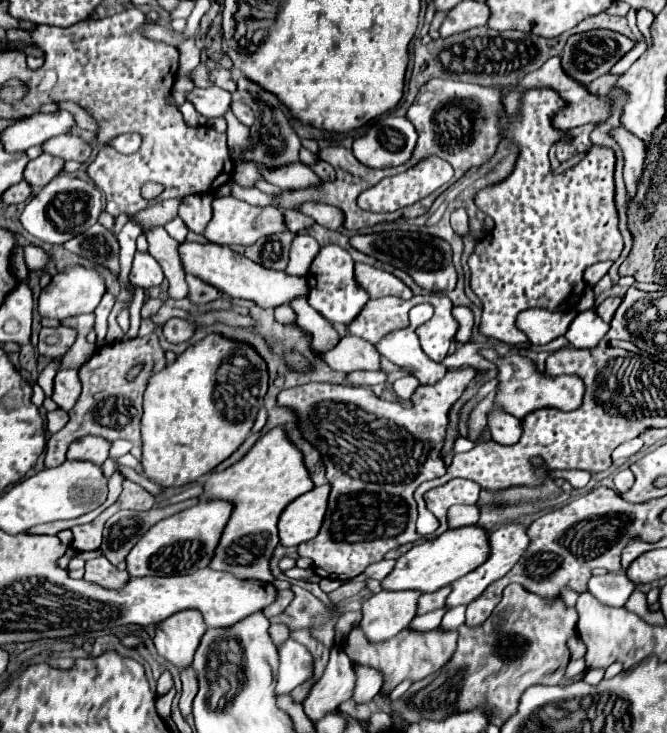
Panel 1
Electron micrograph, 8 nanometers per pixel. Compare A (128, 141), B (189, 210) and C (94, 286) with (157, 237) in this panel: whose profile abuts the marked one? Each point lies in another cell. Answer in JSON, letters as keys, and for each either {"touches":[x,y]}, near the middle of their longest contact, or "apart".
{"A":"apart","B":"apart","C":"apart"}

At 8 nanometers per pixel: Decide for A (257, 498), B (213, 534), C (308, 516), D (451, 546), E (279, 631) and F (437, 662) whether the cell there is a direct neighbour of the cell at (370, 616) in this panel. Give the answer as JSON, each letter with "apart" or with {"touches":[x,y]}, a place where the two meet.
{"A":"apart","B":"apart","C":"apart","D":{"touches":[403,590]},"E":"apart","F":{"touches":[378,641]}}

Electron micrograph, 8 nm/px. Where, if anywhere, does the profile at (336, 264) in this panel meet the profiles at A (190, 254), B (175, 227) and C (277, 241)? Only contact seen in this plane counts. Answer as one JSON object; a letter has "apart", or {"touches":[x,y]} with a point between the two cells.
{"A":{"touches":[307,285]},"B":"apart","C":"apart"}

